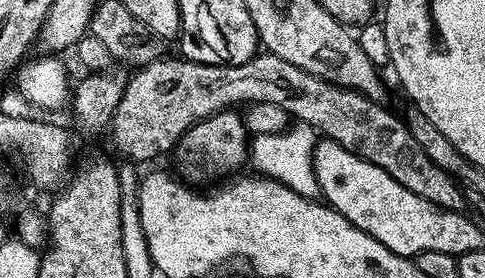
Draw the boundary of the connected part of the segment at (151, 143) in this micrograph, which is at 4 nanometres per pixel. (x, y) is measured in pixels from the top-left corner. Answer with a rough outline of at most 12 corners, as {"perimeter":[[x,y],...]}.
{"perimeter":[[281,56],[140,66],[111,118],[124,159],[253,102],[285,108],[421,200],[468,209],[398,113]]}

